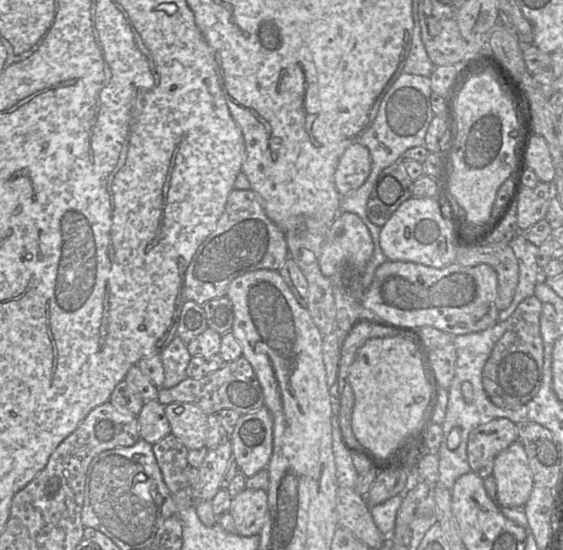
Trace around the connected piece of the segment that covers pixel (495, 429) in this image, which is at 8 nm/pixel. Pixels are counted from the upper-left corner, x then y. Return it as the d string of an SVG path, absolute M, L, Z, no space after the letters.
M506 418L492 419L472 429L467 442L467 460L472 472L482 478L491 476L496 456L517 438L516 423Z

